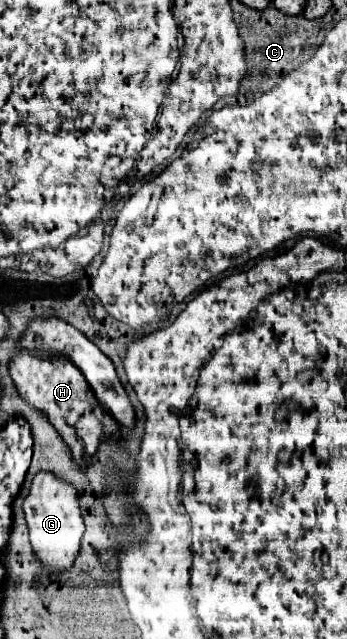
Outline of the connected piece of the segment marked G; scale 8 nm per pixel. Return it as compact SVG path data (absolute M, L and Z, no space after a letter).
M41 470L35 474L31 482L31 490L23 502L25 520L29 526L29 540L35 554L51 568L65 570L73 564L79 548L81 536L85 532L85 524L79 510L79 492L75 486L61 482L53 472Z

